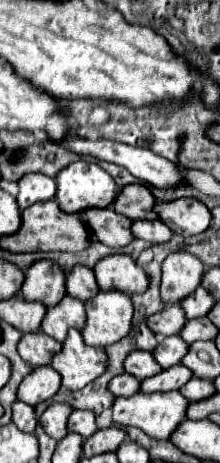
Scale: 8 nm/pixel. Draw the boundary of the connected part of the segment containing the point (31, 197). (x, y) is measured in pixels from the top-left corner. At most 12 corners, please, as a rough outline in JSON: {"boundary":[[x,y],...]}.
{"boundary":[[45,174],[19,180],[17,202],[25,210],[55,198],[57,184]]}

